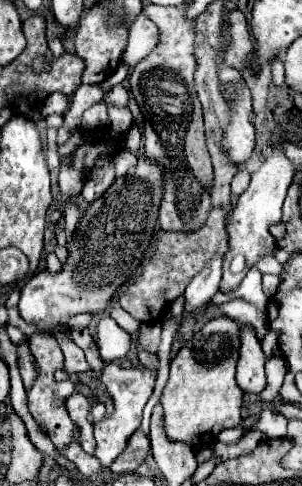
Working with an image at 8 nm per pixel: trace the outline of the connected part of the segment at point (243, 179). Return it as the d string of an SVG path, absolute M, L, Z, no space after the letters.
M241 166L239 172L237 172L237 176L231 182L231 192L235 196L239 196L239 194L243 194L247 190L247 184L249 184L249 172L247 172L245 166Z

